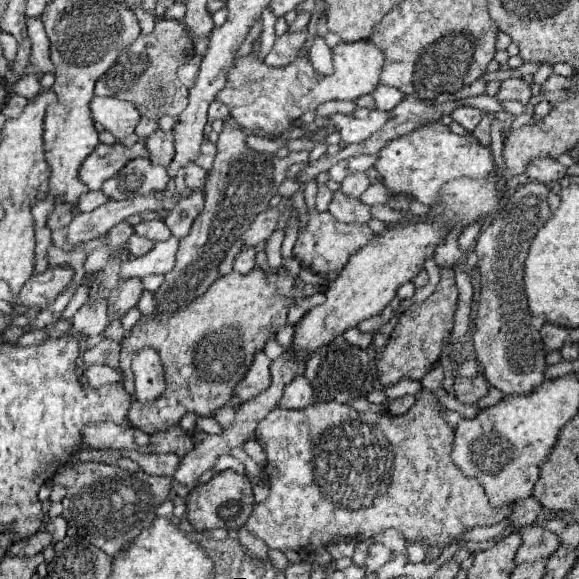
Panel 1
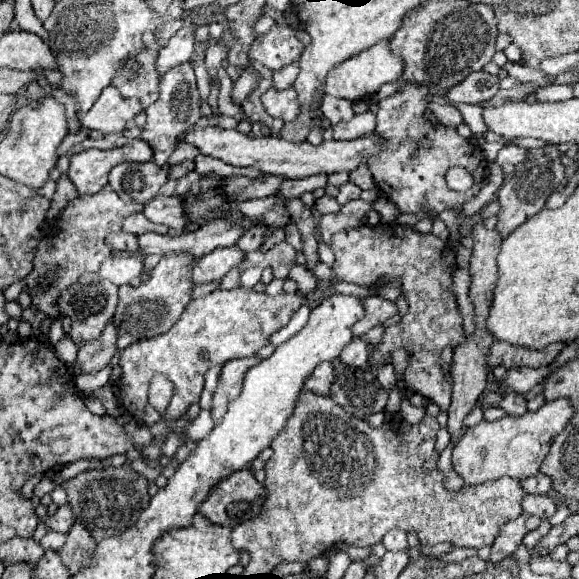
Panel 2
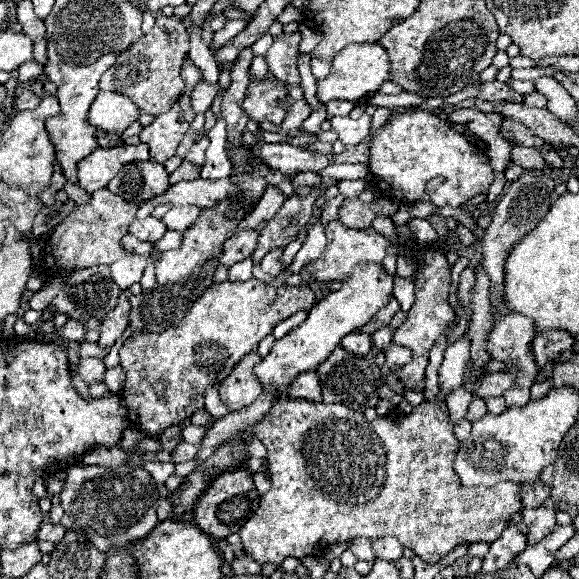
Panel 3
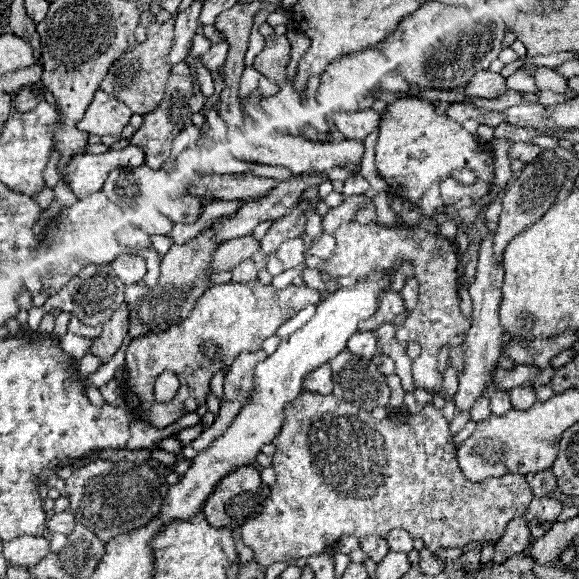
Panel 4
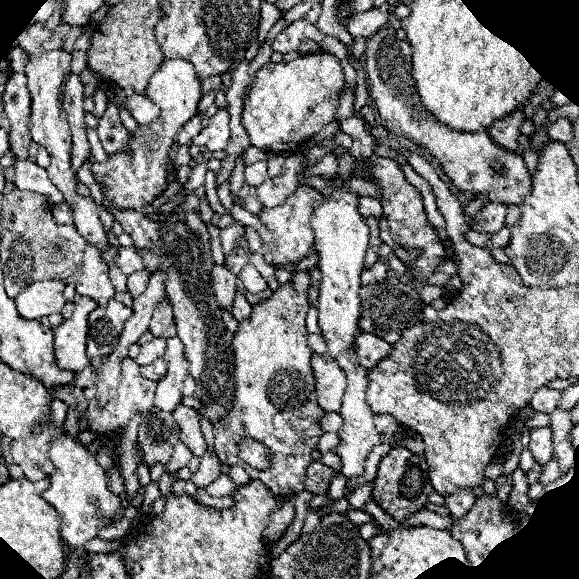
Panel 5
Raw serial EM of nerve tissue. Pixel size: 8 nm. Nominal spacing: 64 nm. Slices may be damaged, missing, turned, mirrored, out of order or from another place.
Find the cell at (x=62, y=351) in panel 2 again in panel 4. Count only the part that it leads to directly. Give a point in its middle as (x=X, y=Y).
(x=77, y=346)

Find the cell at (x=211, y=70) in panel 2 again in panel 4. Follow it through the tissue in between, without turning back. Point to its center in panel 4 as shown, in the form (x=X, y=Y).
(x=214, y=60)

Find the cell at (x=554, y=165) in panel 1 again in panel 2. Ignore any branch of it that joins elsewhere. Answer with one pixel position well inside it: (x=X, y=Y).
(x=511, y=155)

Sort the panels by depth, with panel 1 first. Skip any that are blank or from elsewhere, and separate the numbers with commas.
1, 5, 3, 4, 2

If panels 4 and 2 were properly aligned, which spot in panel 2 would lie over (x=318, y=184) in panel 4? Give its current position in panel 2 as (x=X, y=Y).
(x=312, y=188)

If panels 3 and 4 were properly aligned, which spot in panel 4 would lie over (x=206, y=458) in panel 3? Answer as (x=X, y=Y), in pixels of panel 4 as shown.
(x=212, y=454)

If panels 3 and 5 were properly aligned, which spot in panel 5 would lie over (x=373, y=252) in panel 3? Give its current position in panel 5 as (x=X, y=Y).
(x=319, y=203)

